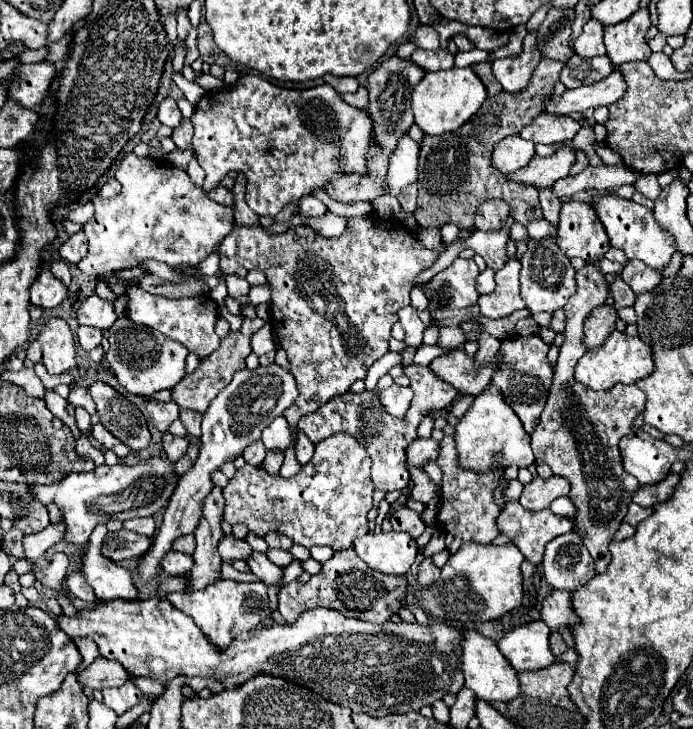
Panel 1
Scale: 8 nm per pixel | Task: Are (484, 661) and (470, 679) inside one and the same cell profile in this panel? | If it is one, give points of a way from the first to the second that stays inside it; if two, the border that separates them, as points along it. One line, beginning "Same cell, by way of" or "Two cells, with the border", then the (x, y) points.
Same cell, by way of (473, 682)

